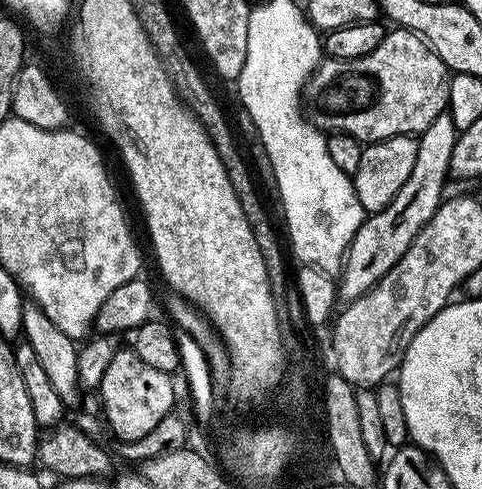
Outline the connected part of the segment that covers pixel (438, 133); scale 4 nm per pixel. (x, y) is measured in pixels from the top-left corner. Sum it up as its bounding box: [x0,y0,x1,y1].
[337,113,459,301]

